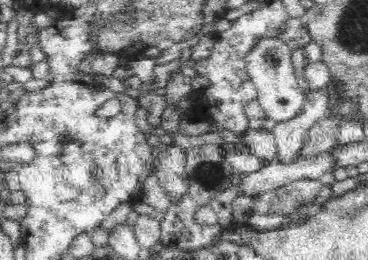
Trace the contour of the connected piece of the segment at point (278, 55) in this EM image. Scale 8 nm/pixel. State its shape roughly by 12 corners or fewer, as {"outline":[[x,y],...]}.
{"outline":[[264,39],[246,68],[266,119],[298,116],[305,94],[292,51]]}

